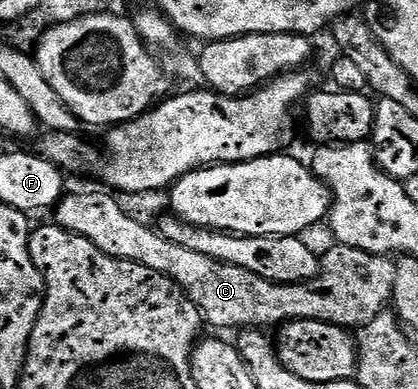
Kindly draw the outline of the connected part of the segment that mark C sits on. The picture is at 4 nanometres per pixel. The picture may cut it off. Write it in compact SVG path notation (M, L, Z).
M73 191L66 192L65 196L57 202L55 206L56 224L60 225L62 229L65 229L68 233L74 233L79 235L83 239L87 239L91 243L95 243L95 247L99 247L99 251L103 251L107 255L112 257L118 257L124 261L130 261L131 263L139 263L143 267L151 267L151 271L159 271L164 277L169 277L173 282L178 285L179 288L185 292L201 308L201 316L206 322L209 321L217 329L237 329L236 331L245 331L250 327L269 327L265 325L274 325L274 327L280 327L285 324L286 321L326 321L332 325L340 325L343 329L350 331L360 330L362 327L372 323L377 316L386 312L390 308L393 301L393 292L395 291L395 279L397 278L397 262L392 256L382 255L379 253L368 253L367 251L359 251L355 247L347 247L346 245L339 245L336 243L330 244L330 249L320 254L319 257L319 272L317 276L310 278L309 281L300 281L297 285L281 285L279 282L268 281L263 279L259 275L251 275L251 271L243 271L243 267L235 267L231 263L223 263L222 261L216 261L211 259L207 255L199 255L199 251L190 251L187 247L179 247L179 243L171 243L171 239L163 239L163 235L158 233L156 228L152 224L144 225L141 221L136 221L119 202L118 198L114 196L112 192L101 191L105 193L73 193Z

